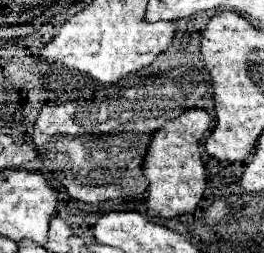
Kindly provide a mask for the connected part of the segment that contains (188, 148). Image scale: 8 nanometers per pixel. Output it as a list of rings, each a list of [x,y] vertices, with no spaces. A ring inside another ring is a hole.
[[[190,109],[166,122],[160,131],[154,133],[144,159],[144,175],[150,181],[146,199],[148,217],[174,219],[192,213],[198,207],[198,201],[202,199],[206,187],[206,167],[202,161],[200,147],[210,129],[212,115],[202,109]]]

